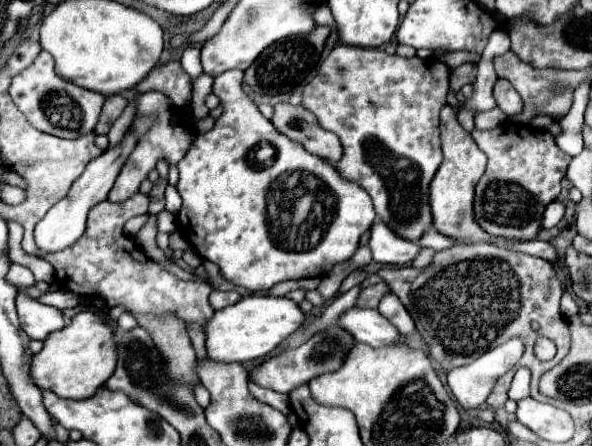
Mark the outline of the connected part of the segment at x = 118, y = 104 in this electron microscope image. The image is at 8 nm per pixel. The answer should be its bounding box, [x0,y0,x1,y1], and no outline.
[94,96,126,134]

